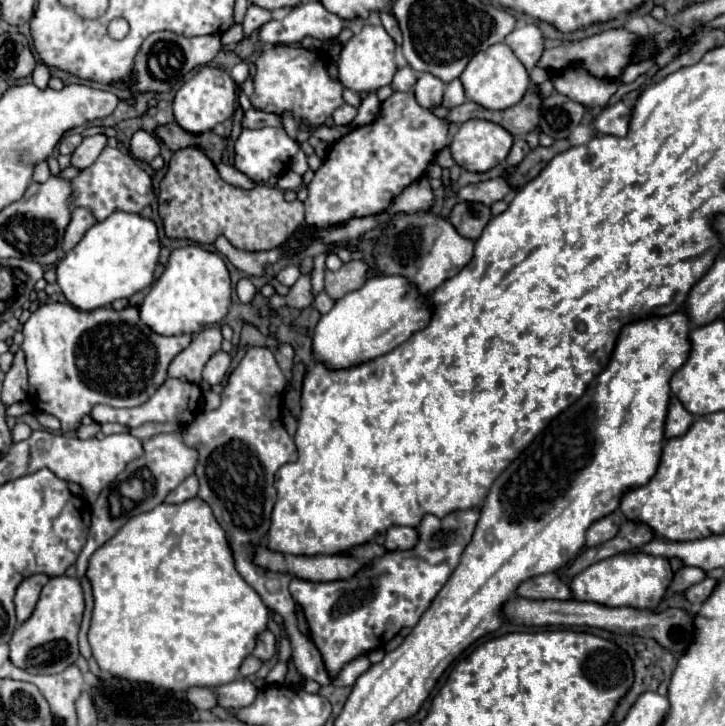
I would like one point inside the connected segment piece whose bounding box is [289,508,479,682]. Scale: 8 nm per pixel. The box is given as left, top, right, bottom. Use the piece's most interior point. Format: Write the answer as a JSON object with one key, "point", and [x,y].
{"point":[347,618]}

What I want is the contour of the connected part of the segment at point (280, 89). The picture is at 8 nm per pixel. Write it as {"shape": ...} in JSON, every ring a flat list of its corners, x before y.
{"shape":[[273,46,263,50,255,66,257,74,253,78,255,92,251,96,251,104,265,112,281,114,283,110,291,110,295,118,307,118,313,126,319,126,343,104,343,86,341,82,333,82,329,78,319,52,293,46]]}

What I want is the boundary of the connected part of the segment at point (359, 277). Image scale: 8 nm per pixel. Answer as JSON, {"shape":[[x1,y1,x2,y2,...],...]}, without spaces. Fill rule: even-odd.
{"shape":[[355,260,355,266,347,264,337,272,327,270,325,272,325,292,333,300,339,300,349,292,359,290,365,284,367,272,369,272,369,264,363,260]]}

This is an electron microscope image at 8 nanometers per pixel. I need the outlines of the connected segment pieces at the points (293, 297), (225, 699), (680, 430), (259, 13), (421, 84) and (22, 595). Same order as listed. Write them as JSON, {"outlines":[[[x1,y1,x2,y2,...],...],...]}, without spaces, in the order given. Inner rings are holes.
{"outlines":[[[309,276,305,280,301,280,301,286,293,286,289,290,289,294,283,298,283,304,293,306,293,308,307,308,313,304,313,296,311,296,311,280]],[[239,678,229,684,223,684,215,692,217,692,219,706,225,706,225,708,245,708,245,706,253,704,253,700,257,696,255,684,247,678]],[[671,396,669,412,667,412,667,420,665,420,665,436,667,438,683,436,691,424,693,424,693,414,689,414,683,408,683,404,679,402,679,398]],[[249,4,249,10,245,14,245,20,243,20,243,30,245,30,245,38,251,36,253,30,261,28,263,24,267,24,271,20,271,12,269,10,263,10,255,4]],[[425,72,425,74,417,80,413,92,415,92,415,96,417,96,419,106,423,106,423,108,427,108,427,110,433,110,433,108,441,106,441,102,443,102,445,84,443,84,439,78,435,78,433,74,427,74,427,72]],[[31,574,17,586,15,612,17,612,19,622,23,622,23,620,27,620,27,616,31,616,37,600,39,600,39,592,41,592,43,584,47,584,47,580,49,580,47,574]]]}

